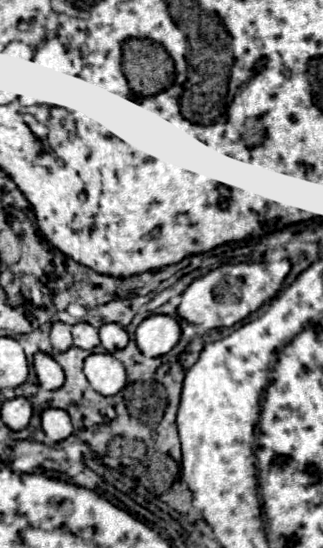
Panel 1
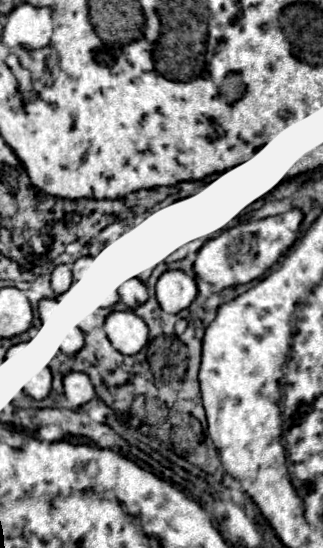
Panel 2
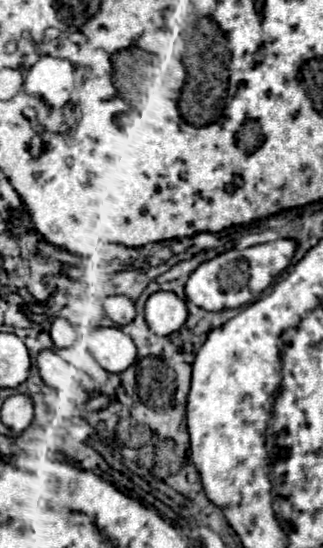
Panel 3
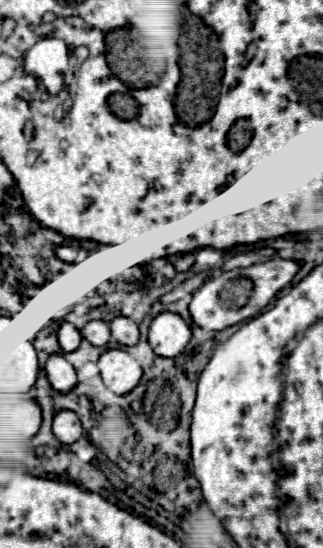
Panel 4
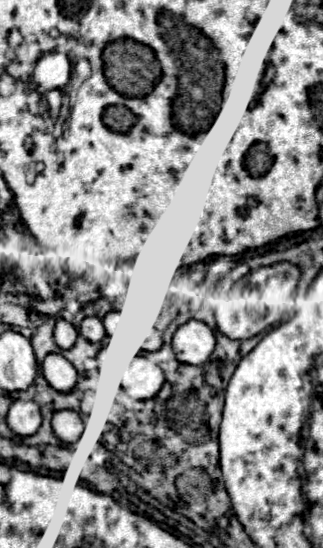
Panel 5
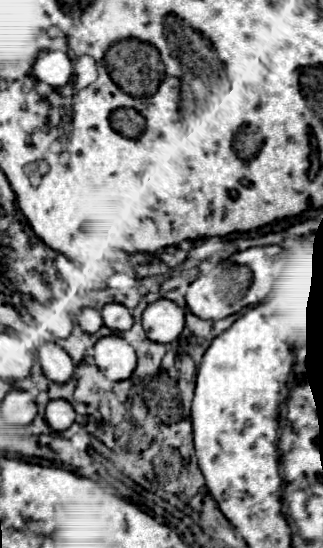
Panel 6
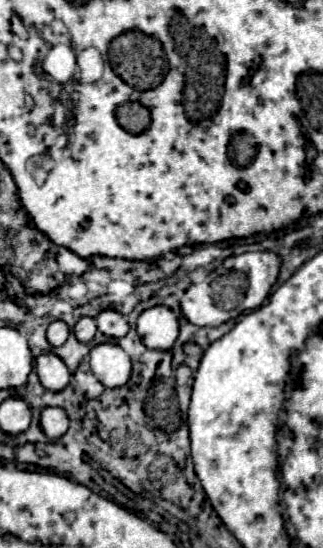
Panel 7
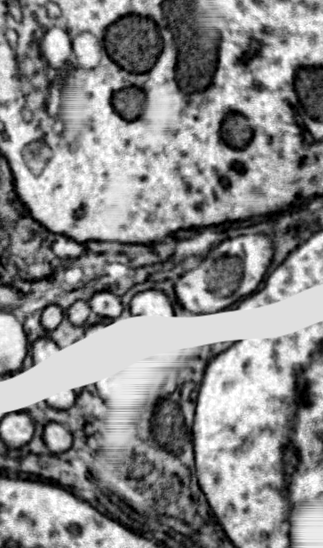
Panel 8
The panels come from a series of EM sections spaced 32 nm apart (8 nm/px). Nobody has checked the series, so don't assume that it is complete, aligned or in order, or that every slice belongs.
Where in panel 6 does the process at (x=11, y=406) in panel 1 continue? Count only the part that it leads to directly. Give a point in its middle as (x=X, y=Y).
(x=20, y=410)

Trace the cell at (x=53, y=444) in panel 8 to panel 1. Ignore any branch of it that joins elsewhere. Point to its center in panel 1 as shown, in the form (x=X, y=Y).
(x=57, y=424)

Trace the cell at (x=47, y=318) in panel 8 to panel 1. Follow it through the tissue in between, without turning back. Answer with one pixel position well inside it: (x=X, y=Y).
(x=61, y=339)

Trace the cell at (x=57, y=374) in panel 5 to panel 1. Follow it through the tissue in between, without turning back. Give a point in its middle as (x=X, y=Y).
(x=50, y=375)

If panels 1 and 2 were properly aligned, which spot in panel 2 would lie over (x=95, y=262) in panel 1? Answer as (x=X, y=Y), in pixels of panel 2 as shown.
(x=92, y=188)

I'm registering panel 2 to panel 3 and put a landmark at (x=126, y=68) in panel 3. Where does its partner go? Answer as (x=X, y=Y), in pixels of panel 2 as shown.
(x=99, y=2)

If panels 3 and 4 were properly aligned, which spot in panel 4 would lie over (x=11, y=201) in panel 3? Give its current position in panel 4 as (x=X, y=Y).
(x=6, y=182)

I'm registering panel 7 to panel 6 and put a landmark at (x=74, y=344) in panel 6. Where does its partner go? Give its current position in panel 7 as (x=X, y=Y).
(x=70, y=350)

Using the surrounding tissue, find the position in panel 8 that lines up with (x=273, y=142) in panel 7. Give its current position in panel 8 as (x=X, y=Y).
(x=269, y=128)

